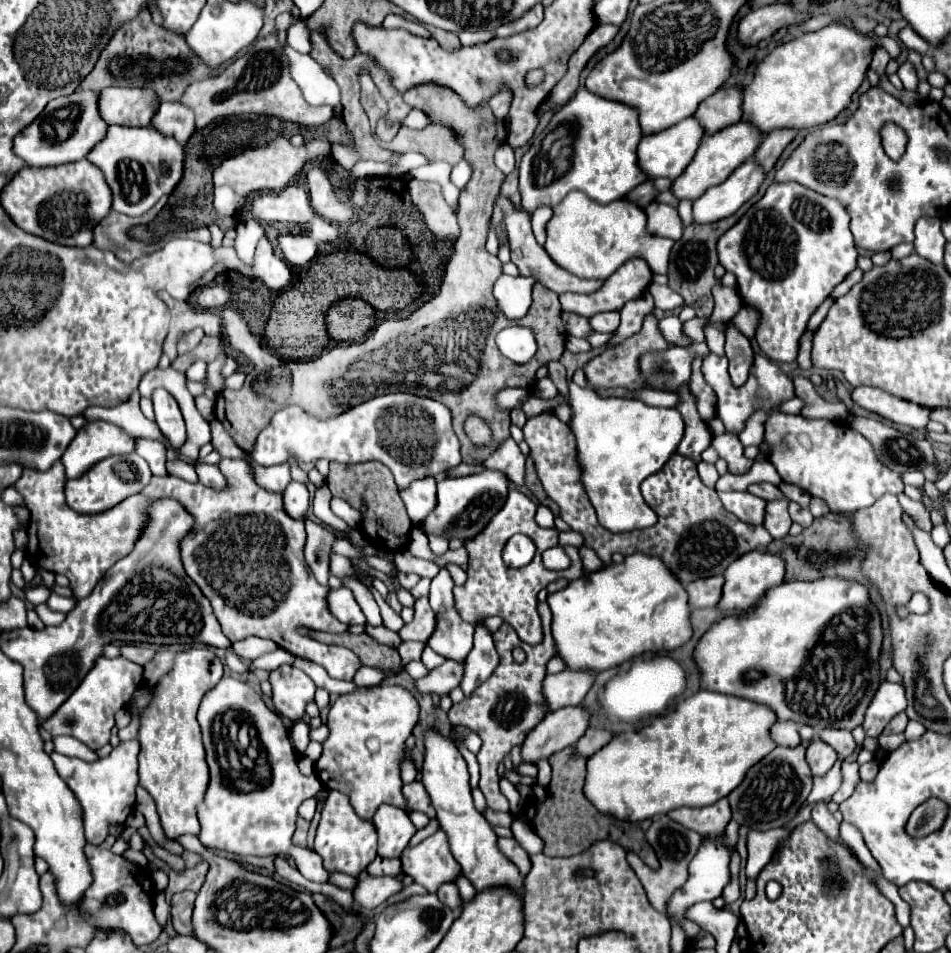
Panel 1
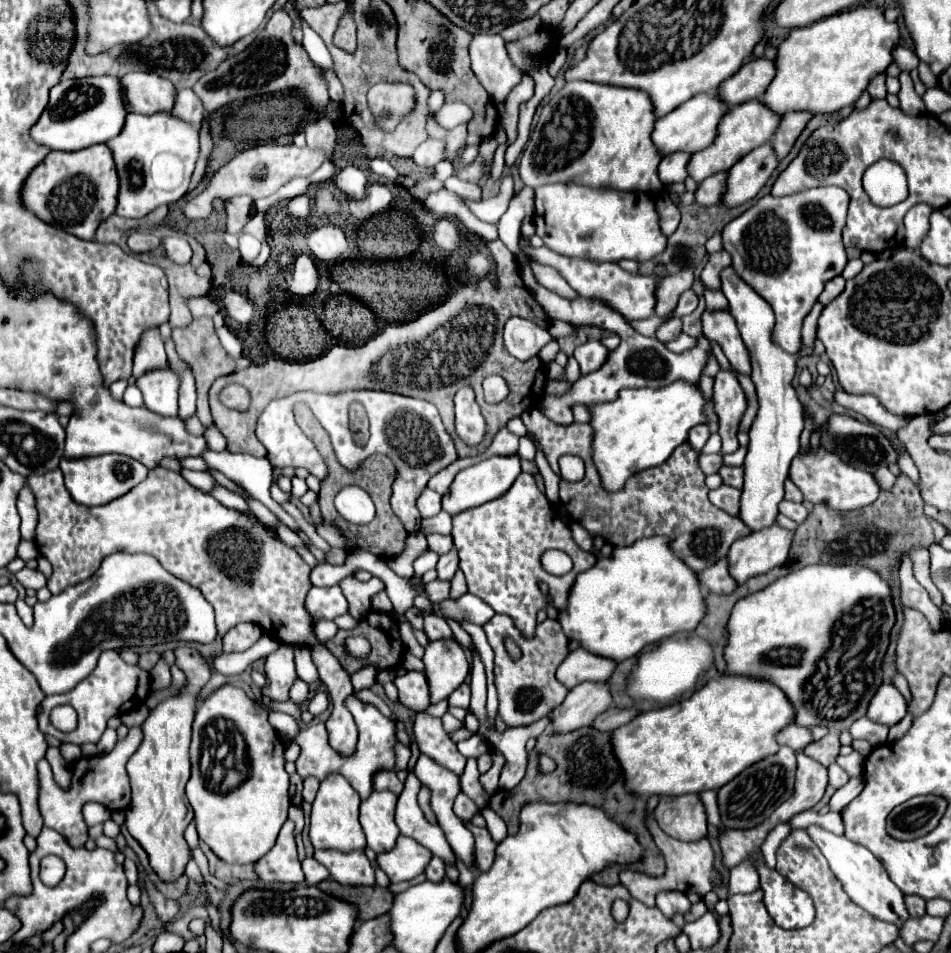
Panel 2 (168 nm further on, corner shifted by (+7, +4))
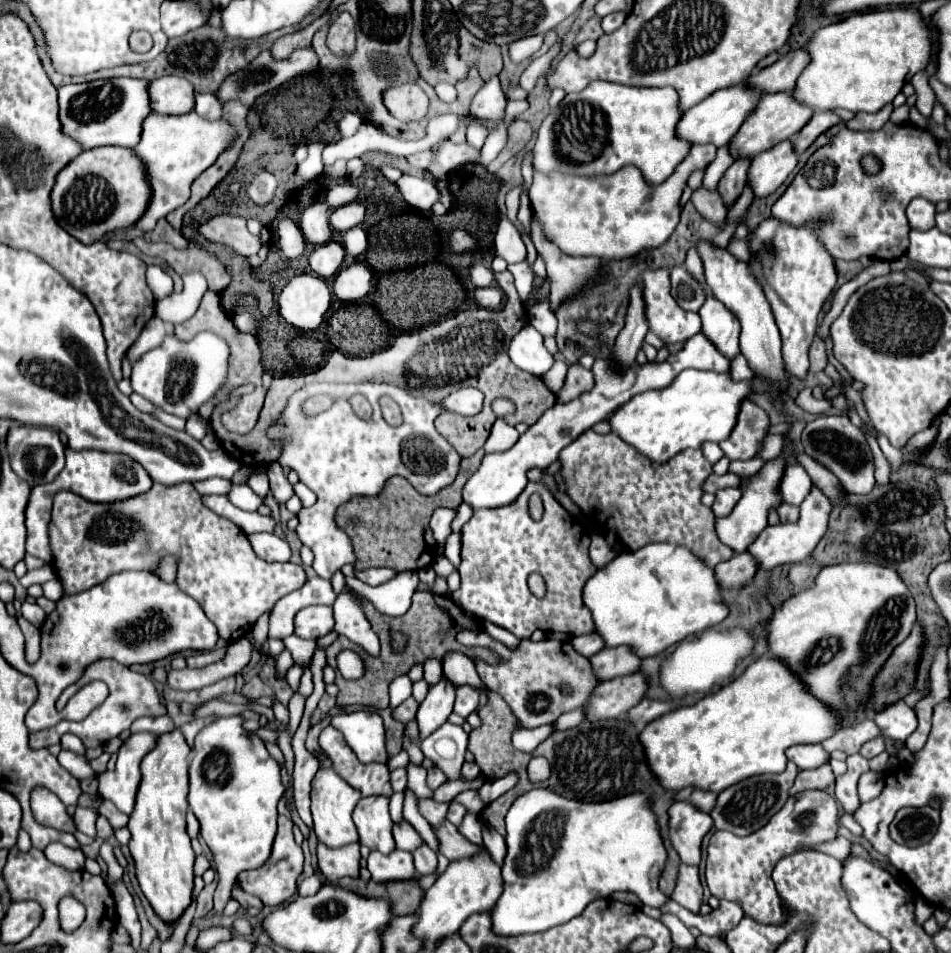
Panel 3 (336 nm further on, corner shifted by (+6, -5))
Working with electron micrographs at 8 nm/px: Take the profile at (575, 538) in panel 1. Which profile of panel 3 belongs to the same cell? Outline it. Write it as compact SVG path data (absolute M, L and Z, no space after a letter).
M591 535L591 547L589 547L589 557L593 561L595 567L603 567L609 561L613 561L617 557L617 553L613 551L613 547L605 541L603 535Z

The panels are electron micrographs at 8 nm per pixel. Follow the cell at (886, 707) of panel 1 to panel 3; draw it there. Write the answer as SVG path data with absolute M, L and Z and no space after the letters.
M897 701L885 711L877 713L873 721L879 725L881 733L893 741L905 741L917 729L915 709L911 709L903 701Z

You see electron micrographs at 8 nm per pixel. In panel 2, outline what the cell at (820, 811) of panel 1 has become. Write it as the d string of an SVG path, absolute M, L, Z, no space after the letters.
M816 824L808 826L806 832L814 840L814 844L822 850L826 860L830 862L830 868L836 874L836 878L842 882L846 894L860 908L866 908L866 912L870 912L872 916L876 916L884 922L892 922L898 928L904 924L904 920L908 918L908 912L904 906L904 894L900 892L900 888L896 888L896 884L892 884L892 880L888 878L884 868L880 868L880 862L872 856L872 852L868 848L864 848L852 840L846 840L844 836L836 836Z

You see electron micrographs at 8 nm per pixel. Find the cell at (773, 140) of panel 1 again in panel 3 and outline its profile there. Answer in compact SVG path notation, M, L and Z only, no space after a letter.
M815 111L811 121L793 137L793 145L797 149L797 153L801 155L821 133L825 133L829 127L841 123L841 117L831 113L831 111Z

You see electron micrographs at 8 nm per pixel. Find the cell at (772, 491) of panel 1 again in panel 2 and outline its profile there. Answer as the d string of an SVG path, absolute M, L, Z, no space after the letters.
M722 466L718 470L718 474L722 476L724 484L732 486L732 488L742 488L744 486L744 468L730 468L730 466Z

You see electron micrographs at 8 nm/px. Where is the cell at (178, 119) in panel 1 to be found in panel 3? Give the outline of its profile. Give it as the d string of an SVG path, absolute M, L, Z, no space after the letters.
M205 93L197 95L197 105L195 111L209 117L209 119L221 119L223 117L223 103L215 93Z

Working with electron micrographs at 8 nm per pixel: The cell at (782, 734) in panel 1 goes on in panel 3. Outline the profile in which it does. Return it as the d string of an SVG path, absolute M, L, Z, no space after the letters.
M793 745L787 749L787 759L803 771L825 765L829 761L829 753L821 745Z

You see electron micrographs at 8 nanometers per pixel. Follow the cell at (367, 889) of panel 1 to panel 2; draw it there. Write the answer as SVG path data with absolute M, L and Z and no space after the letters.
M316 850L314 858L324 864L330 878L344 886L376 886L374 868L364 852L324 852Z

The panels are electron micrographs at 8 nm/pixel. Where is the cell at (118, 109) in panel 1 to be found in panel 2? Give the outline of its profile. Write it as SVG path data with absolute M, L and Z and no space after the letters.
M134 72L120 78L122 96L128 112L138 114L158 114L168 112L174 104L174 88L168 80L156 76L154 72Z

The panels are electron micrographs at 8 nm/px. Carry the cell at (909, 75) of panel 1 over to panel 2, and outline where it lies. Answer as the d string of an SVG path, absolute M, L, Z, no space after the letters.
M900 72L900 92L898 92L898 98L900 98L900 108L904 112L914 114L914 116L926 112L922 98L914 92L914 82L912 82L908 72Z

